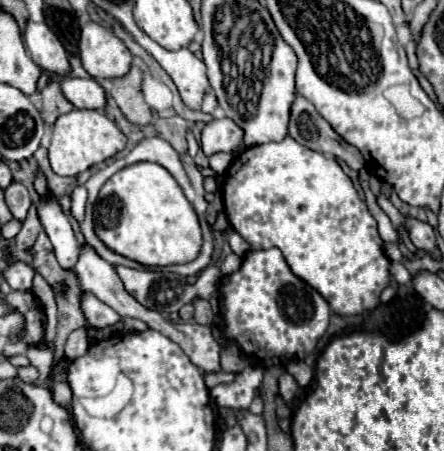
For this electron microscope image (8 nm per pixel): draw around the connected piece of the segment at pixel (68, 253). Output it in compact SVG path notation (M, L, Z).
M43 172L35 174L33 184L41 198L37 202L37 216L39 216L39 222L45 230L45 234L49 236L49 240L53 244L55 258L63 270L73 270L77 264L77 258L79 258L79 244L77 244L75 232L71 228L69 216L63 212L59 200L51 194Z

